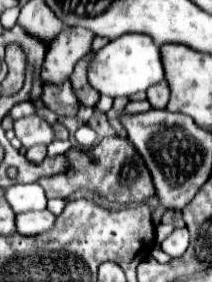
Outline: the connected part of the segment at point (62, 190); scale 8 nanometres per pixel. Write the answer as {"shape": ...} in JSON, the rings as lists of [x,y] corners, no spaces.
{"shape":[[[119,136],[103,138],[97,146],[93,146],[87,152],[71,148],[67,152],[67,158],[73,172],[61,172],[61,174],[43,176],[37,180],[37,184],[43,186],[47,198],[67,198],[77,188],[91,188],[93,192],[121,204],[141,202],[155,194],[155,188],[151,186],[151,174],[147,174],[143,160],[139,158],[139,154],[135,154],[135,148],[129,144],[129,140],[123,140]]]}

